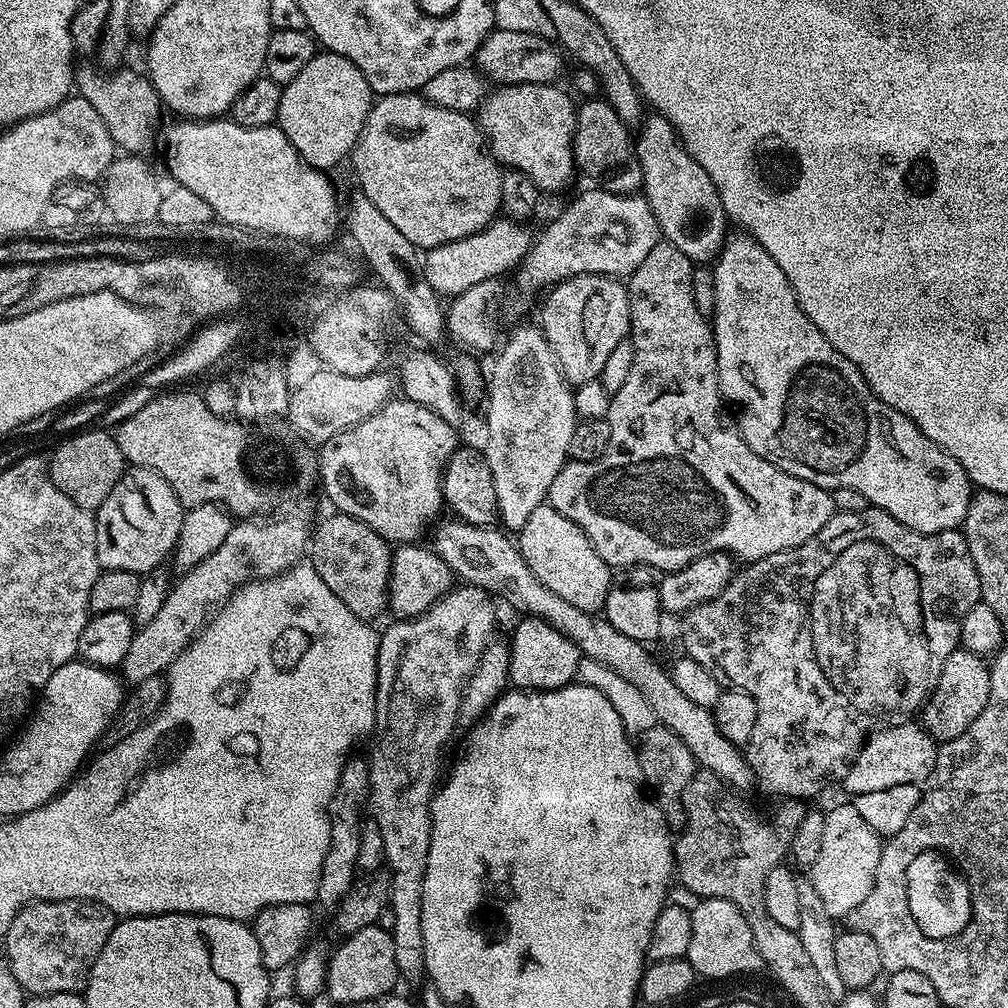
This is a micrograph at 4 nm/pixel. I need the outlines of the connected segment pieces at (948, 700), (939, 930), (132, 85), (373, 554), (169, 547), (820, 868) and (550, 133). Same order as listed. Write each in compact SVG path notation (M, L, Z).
M954 651L946 658L946 666L942 666L942 674L928 694L928 703L922 709L922 726L937 742L958 738L986 710L986 698L990 698L990 668L985 657Z
M923 852L910 862L906 870L906 898L914 922L918 922L922 934L930 938L945 940L956 936L972 917L972 889L942 852Z
M84 62L84 65L77 67L74 72L74 84L78 89L79 95L86 98L86 102L90 102L90 106L94 106L94 110L98 110L98 114L102 114L102 122L106 122L106 130L110 130L110 138L116 143L117 149L123 150L128 154L148 154L152 148L152 139L156 136L156 123L160 120L160 112L162 113L162 105L160 96L154 90L151 80L147 75L136 72L128 72L129 70L116 70L111 73L112 76L107 80L105 73L101 71L95 63Z
M344 512L331 515L317 528L315 525L311 533L310 562L318 578L322 578L322 582L326 582L326 586L342 598L350 614L359 620L375 621L375 616L385 615L388 606L393 549L389 541L383 540L370 526L366 526L366 522Z
M129 467L94 513L98 562L104 570L147 574L173 555L185 509L170 482L153 468Z
M843 802L837 808L827 809L826 827L822 837L822 851L818 862L810 870L811 884L833 918L847 918L854 906L862 906L866 894L874 886L878 870L878 858L882 847L882 837L854 810L851 802Z
M509 84L507 86L497 87L492 91L489 91L487 95L485 95L484 102L478 109L478 123L480 125L480 131L483 132L485 137L490 141L490 151L493 157L495 157L505 169L526 174L534 181L534 183L536 183L536 185L538 185L541 193L548 194L548 192L562 191L563 188L571 182L572 175L575 177L578 172L576 160L572 157L572 139L576 133L577 109L577 105L575 103L572 104L573 97L571 95L568 97L567 94L560 89L560 86L557 86L556 84Z

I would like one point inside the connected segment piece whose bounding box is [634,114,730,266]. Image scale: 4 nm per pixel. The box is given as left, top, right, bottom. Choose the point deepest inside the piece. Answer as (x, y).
(687, 206)

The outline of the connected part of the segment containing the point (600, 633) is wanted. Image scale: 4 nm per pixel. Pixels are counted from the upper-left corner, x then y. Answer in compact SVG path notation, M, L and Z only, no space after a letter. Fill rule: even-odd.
M455 518L447 519L441 519L435 525L436 533L432 536L430 547L444 559L446 566L450 566L453 577L460 579L461 576L465 585L480 588L498 598L500 596L520 612L518 614L538 617L539 620L553 626L578 646L583 657L602 662L615 670L620 677L630 681L646 698L647 704L654 710L657 721L682 738L701 767L718 774L721 780L733 789L741 790L740 788L755 785L755 776L743 751L722 737L711 709L699 706L687 698L686 694L674 685L671 675L656 664L645 645L619 633L607 620L580 611L578 607L543 586L522 558L519 547L513 541L511 543L511 537L503 531L500 533L496 531L499 529L492 526L474 526Z

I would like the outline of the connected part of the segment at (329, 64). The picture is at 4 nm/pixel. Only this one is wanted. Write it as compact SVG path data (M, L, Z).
M320 50L314 58L310 58L310 63L302 69L302 74L298 74L294 82L283 85L283 89L278 126L286 134L286 138L290 138L294 150L298 150L298 154L311 168L332 170L335 164L340 164L343 160L345 163L356 147L368 111L372 109L374 103L374 93L366 82L362 70L358 70L354 62L338 54Z

